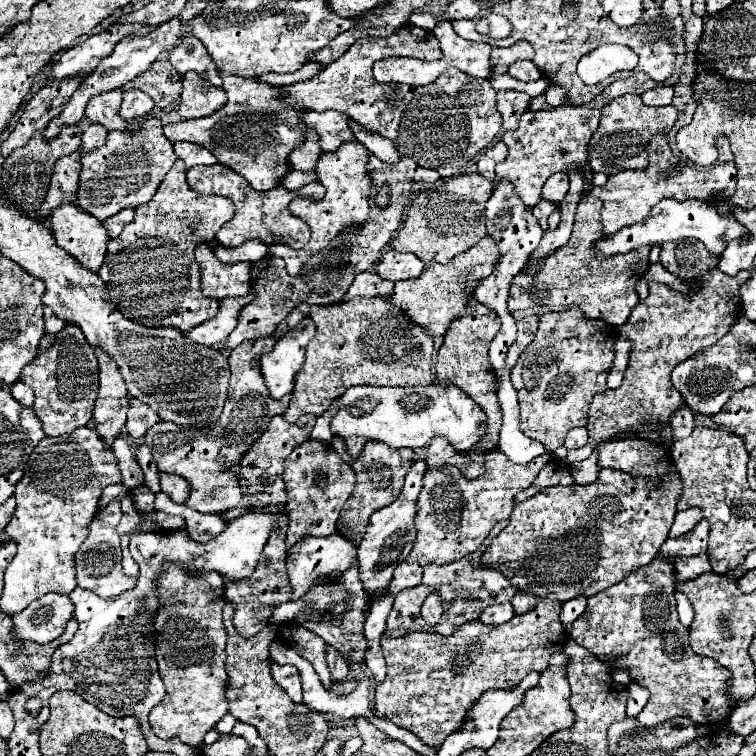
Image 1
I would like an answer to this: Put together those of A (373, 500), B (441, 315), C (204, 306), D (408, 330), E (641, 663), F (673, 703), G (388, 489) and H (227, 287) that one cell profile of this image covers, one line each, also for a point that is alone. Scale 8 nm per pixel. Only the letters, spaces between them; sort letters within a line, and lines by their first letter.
A G
B
C
D
E F
H

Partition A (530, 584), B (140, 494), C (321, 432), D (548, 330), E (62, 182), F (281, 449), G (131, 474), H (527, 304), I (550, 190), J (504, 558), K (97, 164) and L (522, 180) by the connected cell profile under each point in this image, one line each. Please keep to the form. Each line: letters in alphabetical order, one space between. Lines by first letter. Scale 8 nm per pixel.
A J
B
C
D
E
F
G
H
I
K
L

